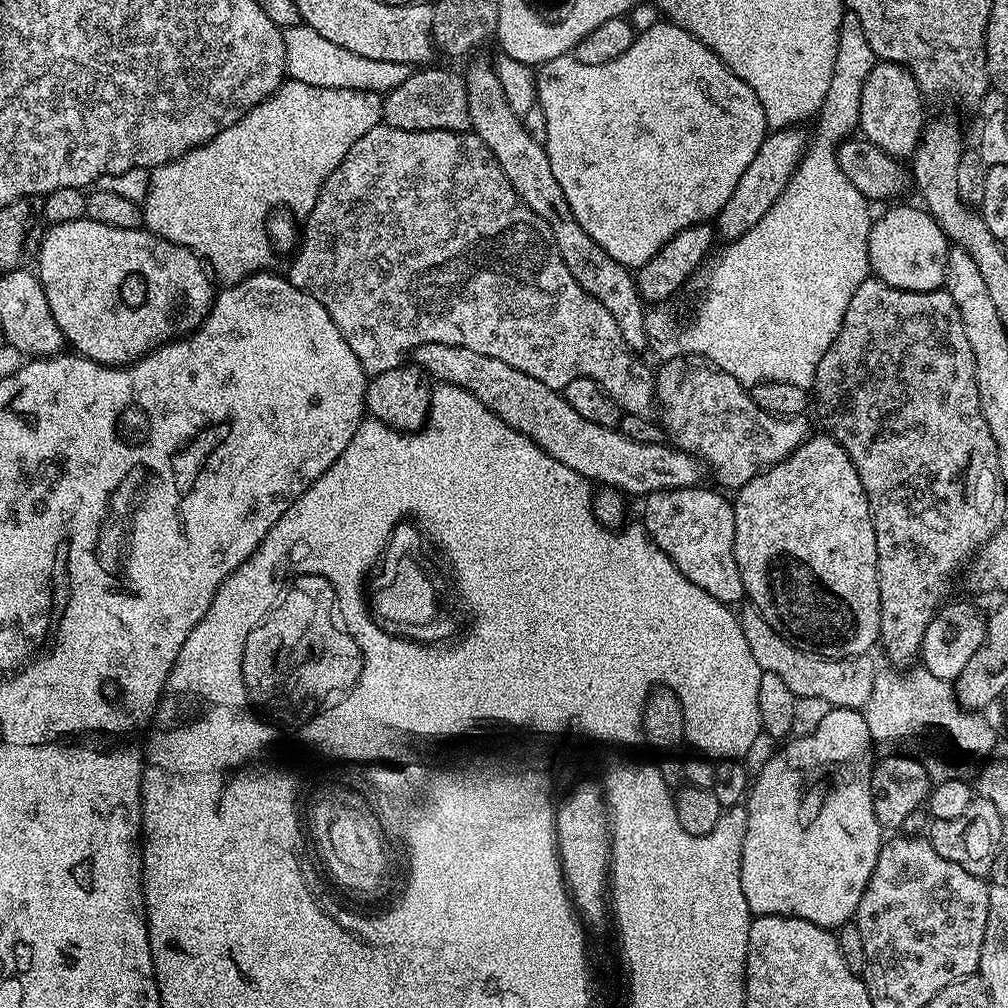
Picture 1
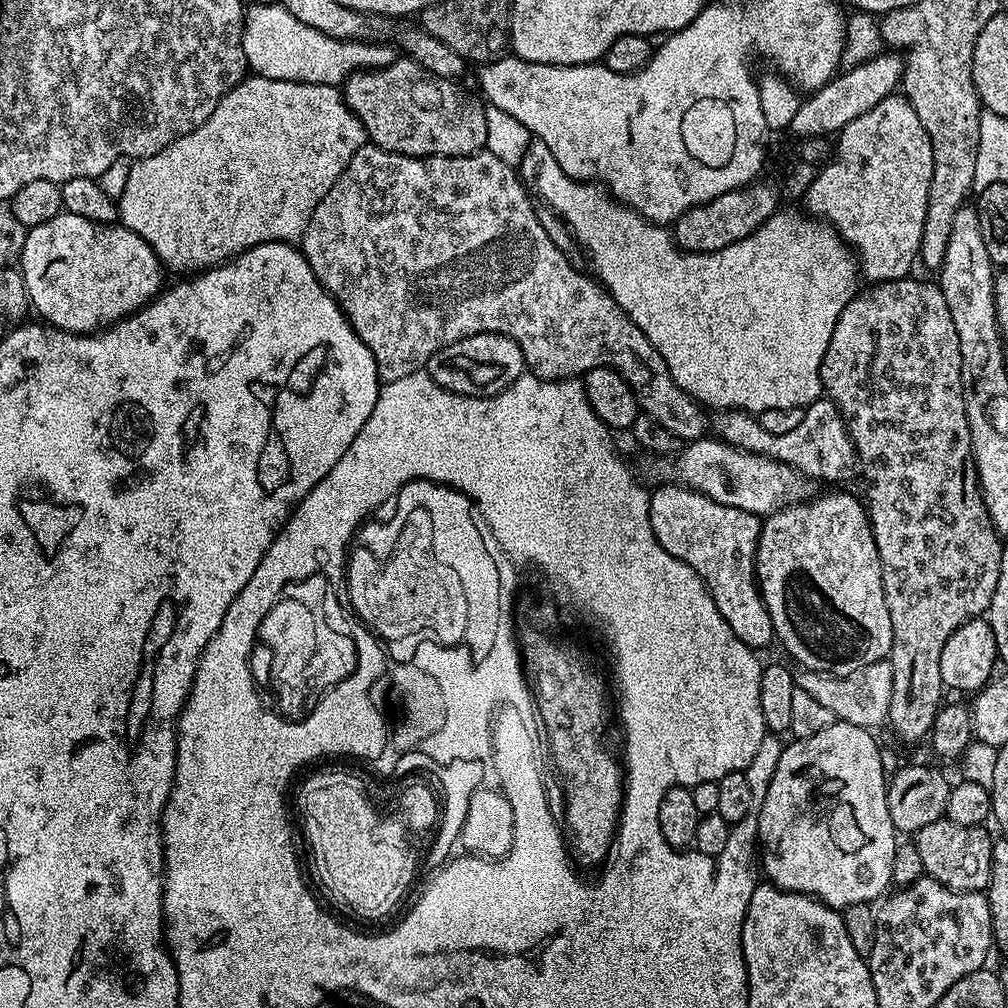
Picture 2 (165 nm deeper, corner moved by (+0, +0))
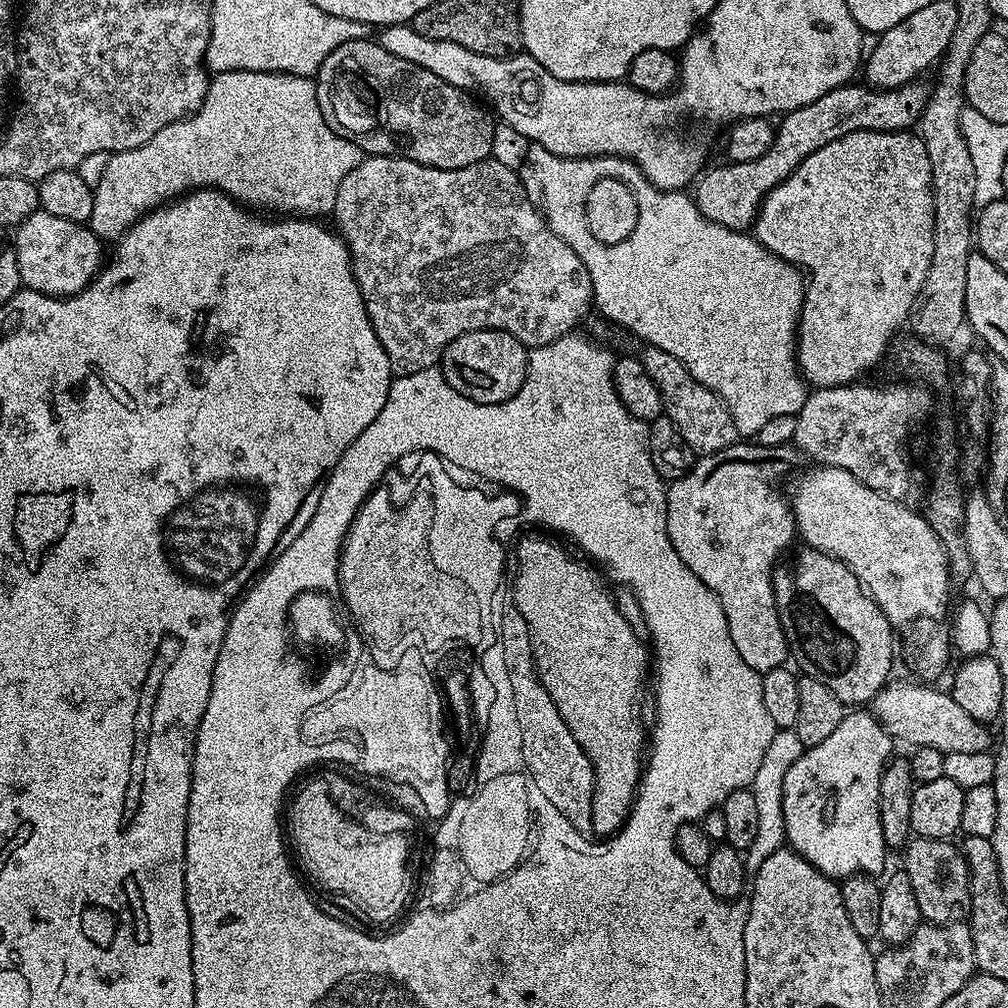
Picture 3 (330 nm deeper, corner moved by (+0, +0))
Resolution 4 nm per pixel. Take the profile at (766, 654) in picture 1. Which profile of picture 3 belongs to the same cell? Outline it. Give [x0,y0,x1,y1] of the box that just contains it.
[870,679,994,754]

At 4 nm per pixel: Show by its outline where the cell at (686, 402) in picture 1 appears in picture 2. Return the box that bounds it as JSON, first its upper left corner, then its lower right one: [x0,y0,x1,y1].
[710,398,858,480]

